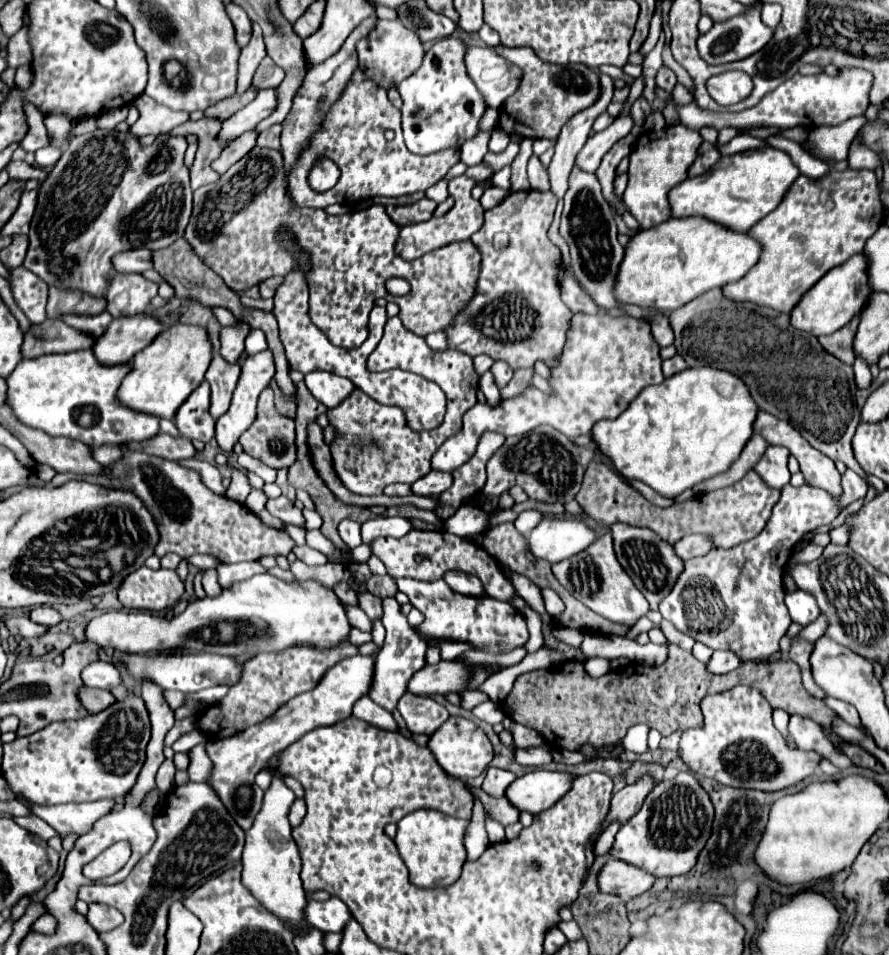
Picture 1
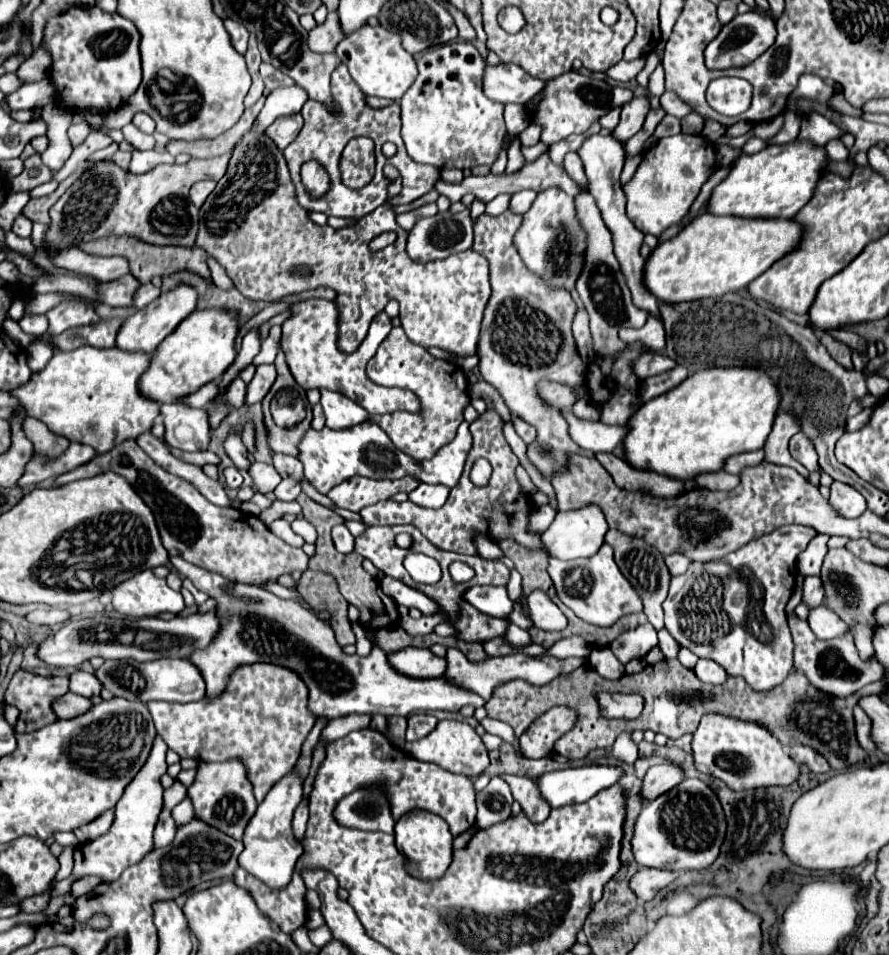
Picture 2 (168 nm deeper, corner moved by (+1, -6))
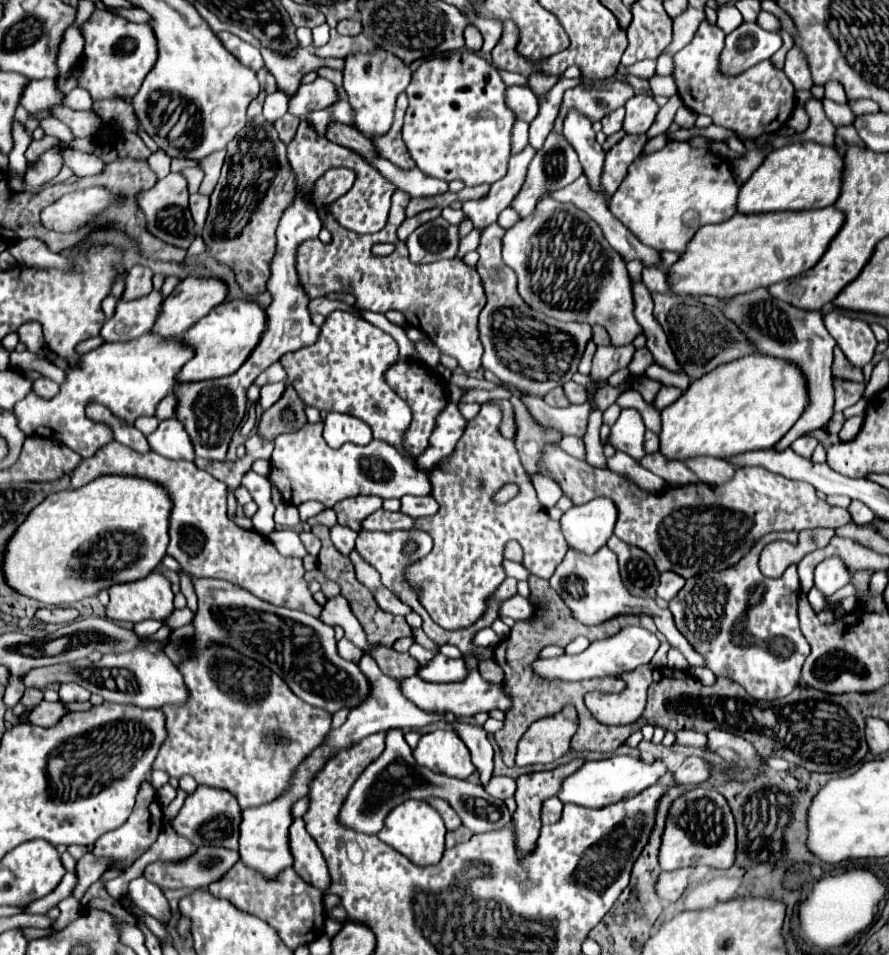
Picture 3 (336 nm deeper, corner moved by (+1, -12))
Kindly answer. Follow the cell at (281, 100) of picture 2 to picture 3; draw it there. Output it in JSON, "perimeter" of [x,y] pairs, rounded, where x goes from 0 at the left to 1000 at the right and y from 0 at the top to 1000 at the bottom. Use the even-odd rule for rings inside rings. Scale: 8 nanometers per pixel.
{"perimeter":[[[355,82],[351,88],[342,88],[340,92],[335,92],[331,101],[326,101],[324,117],[337,124],[358,113],[373,111],[378,105],[380,105],[380,98],[378,98],[376,88],[369,84]]]}

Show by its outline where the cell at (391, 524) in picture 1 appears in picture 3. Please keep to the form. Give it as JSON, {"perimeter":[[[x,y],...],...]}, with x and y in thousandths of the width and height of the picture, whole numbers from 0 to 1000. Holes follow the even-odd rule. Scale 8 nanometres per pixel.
{"perimeter":[[[368,532],[363,536],[359,537],[355,540],[349,541],[345,545],[345,548],[349,551],[353,551],[353,549],[364,549],[370,553],[380,549],[379,539],[373,532]]]}

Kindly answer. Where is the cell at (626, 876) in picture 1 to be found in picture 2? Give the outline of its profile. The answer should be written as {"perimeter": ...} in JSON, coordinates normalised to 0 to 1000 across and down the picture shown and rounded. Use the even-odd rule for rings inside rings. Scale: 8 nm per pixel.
{"perimeter":[[[722,909],[722,911],[709,921],[709,930],[713,930],[713,936],[718,936],[718,940],[720,940],[722,945],[729,945],[729,942],[733,942],[745,930],[749,930],[751,926],[756,926],[763,917],[765,917],[765,913],[756,913],[756,911]]]}

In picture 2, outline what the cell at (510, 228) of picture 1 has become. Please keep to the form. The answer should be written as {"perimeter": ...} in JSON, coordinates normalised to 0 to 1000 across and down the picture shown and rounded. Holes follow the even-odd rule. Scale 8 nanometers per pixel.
{"perimeter":[[[569,220],[567,224],[558,228],[542,224],[533,237],[531,262],[542,266],[551,274],[551,299],[553,299],[553,310],[544,325],[544,335],[542,335],[542,346],[540,346],[540,360],[538,360],[540,383],[538,385],[540,385],[540,394],[547,400],[551,400],[562,410],[562,415],[569,419],[571,427],[580,436],[585,436],[589,442],[598,444],[605,450],[605,461],[594,467],[594,480],[614,501],[621,501],[623,494],[632,492],[639,473],[659,475],[659,477],[664,477],[664,473],[655,471],[639,457],[639,444],[632,431],[623,431],[619,425],[603,425],[603,402],[605,398],[614,396],[614,398],[632,400],[639,404],[648,404],[657,400],[659,383],[655,375],[650,373],[648,358],[643,354],[643,335],[648,329],[648,318],[641,312],[641,308],[637,308],[637,304],[614,304],[614,299],[610,299],[610,295],[605,295],[605,291],[601,291],[596,283],[592,283],[587,270],[583,270],[583,264],[578,262],[578,255],[576,255],[578,241],[583,241],[585,235],[587,235],[587,226],[580,226],[574,220]]]}

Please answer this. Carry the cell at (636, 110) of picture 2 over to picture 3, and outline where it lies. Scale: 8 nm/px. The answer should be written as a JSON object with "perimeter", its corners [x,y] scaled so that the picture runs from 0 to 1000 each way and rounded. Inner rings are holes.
{"perimeter":[[[718,98],[704,109],[704,124],[702,124],[702,138],[704,140],[724,140],[740,117],[740,109],[729,98]]]}

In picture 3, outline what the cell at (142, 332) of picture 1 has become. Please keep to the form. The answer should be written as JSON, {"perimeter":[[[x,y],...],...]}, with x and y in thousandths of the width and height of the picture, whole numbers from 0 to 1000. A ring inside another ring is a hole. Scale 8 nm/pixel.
{"perimeter":[[[211,289],[211,291],[200,295],[200,299],[196,302],[196,306],[189,312],[184,312],[180,329],[178,329],[178,333],[173,337],[173,343],[169,348],[178,350],[178,352],[200,352],[202,354],[214,341],[218,341],[225,333],[229,333],[252,312],[254,312],[252,295],[247,295],[243,291],[218,291],[218,289]]]}

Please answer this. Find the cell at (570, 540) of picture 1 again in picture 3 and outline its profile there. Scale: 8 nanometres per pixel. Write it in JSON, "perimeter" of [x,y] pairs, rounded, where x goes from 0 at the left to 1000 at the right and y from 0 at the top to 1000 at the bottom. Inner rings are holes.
{"perimeter":[[[668,521],[655,530],[643,530],[630,542],[630,553],[639,574],[668,580],[688,561],[693,547],[693,530],[684,521]]]}

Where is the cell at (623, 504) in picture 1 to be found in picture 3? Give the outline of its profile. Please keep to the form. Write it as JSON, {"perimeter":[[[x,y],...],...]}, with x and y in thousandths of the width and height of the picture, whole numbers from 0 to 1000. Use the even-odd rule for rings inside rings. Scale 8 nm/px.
{"perimeter":[[[614,465],[605,482],[605,494],[621,501],[643,524],[646,530],[666,521],[686,521],[695,532],[691,559],[733,582],[742,599],[756,597],[769,605],[787,599],[817,597],[828,591],[850,565],[873,555],[945,553],[958,549],[954,534],[931,530],[918,519],[918,511],[902,503],[884,503],[853,488],[832,490],[814,509],[774,507],[751,511],[742,517],[729,517],[688,492],[675,492],[659,482],[637,475],[628,465]]]}

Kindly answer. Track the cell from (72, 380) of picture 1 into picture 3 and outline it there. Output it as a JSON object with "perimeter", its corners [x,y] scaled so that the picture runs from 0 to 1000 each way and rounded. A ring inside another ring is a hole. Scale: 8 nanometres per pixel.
{"perimeter":[[[162,350],[146,358],[115,360],[108,366],[90,373],[90,377],[74,387],[74,400],[67,410],[52,419],[34,410],[27,419],[16,425],[20,444],[29,457],[47,457],[65,461],[88,473],[92,480],[106,477],[110,469],[128,461],[121,444],[110,444],[97,436],[97,425],[103,421],[119,425],[139,444],[151,446],[160,436],[173,436],[175,423],[196,404],[196,394],[216,373],[216,364],[207,362],[200,354],[180,354],[173,350]]]}

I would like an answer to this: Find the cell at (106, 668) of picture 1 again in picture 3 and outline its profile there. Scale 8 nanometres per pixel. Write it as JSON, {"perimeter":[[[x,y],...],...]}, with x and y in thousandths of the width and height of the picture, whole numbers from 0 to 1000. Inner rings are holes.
{"perimeter":[[[74,714],[67,718],[65,723],[67,727],[67,733],[70,735],[97,735],[101,733],[101,725],[97,725],[97,720],[92,720],[90,716],[83,716],[83,714]]]}

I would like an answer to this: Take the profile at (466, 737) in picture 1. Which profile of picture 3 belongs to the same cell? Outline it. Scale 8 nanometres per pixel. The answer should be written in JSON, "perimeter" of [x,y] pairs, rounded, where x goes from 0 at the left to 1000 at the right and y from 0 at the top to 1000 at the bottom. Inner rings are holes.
{"perimeter":[[[490,764],[477,769],[466,785],[466,794],[472,802],[517,817],[535,808],[524,779],[511,764]]]}

